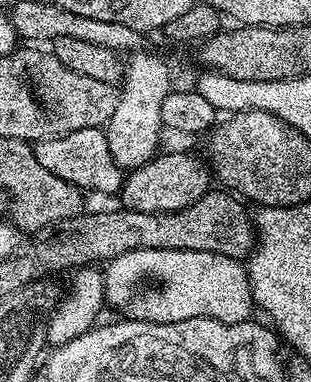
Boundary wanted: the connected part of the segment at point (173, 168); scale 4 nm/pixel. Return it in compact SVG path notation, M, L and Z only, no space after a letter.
M159 152L150 161L131 170L123 180L120 190L121 204L128 209L145 213L163 213L180 211L196 203L208 192L211 192L212 173L207 162L190 153Z

